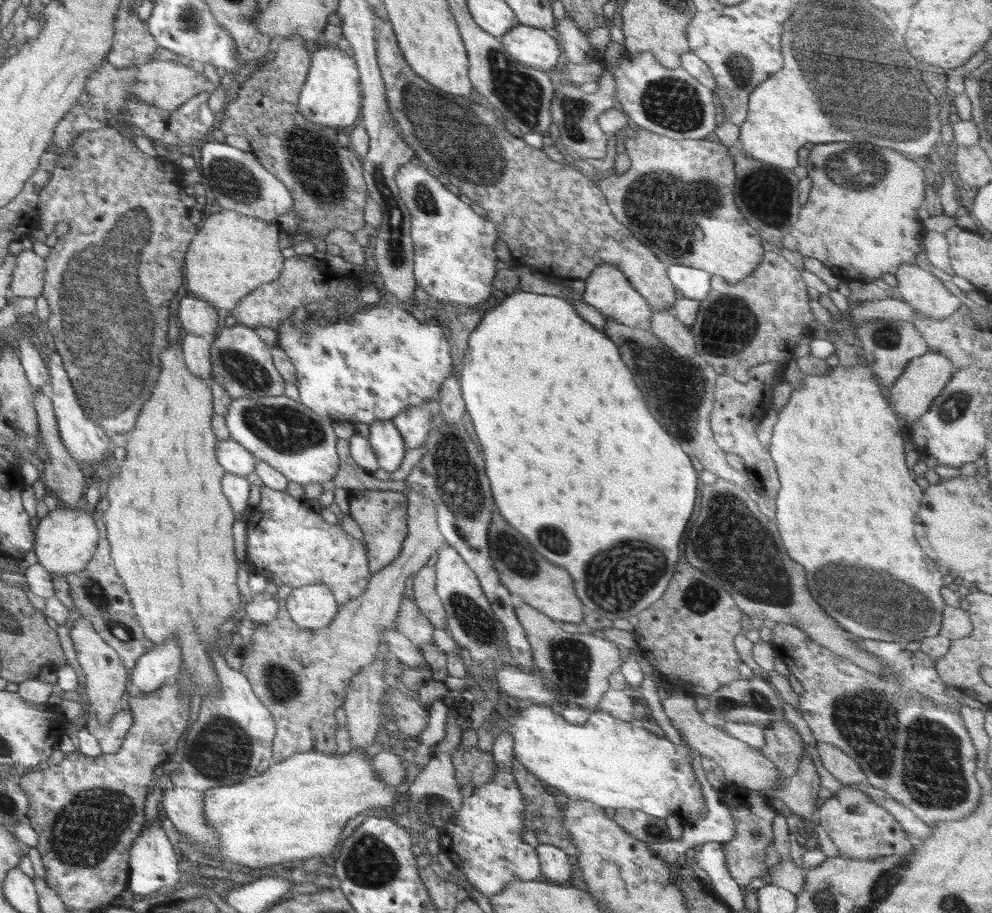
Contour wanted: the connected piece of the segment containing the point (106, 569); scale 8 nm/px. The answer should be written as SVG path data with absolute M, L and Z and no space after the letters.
M96 510L96 514L96 522L100 522L100 530L104 530L104 540L98 542L98 548L83 571L66 573L64 577L69 584L69 593L74 606L78 608L81 616L92 622L96 632L118 653L122 664L130 671L135 667L136 661L154 648L155 644L143 633L132 606L131 595L128 594L111 557L111 543L106 536L102 512Z

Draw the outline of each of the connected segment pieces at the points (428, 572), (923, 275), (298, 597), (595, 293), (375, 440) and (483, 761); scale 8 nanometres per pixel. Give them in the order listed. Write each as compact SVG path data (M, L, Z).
M426 565L412 578L415 604L435 628L444 630L447 618L443 602L435 591L436 569L433 566Z
M902 265L895 277L898 285L887 290L890 298L904 301L914 311L934 320L948 318L963 304L927 267Z
M322 583L293 588L286 599L286 610L302 628L319 629L328 626L339 611L334 593Z
M611 264L598 266L585 280L585 291L582 298L586 304L596 308L606 318L614 318L620 324L647 330L651 332L651 315L652 310L649 308L647 301L640 295L637 290L631 285L620 270Z
M377 420L369 428L368 440L378 458L379 467L387 472L394 472L402 464L406 454L402 435L392 420Z
M458 744L452 753L454 776L459 787L472 783L474 789L484 786L498 772L492 752L482 753L477 746L465 750Z

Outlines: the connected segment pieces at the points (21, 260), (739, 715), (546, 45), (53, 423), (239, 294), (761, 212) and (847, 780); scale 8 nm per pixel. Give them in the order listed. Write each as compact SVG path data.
M28 250L16 255L16 265L10 277L11 295L36 300L43 295L44 286L44 257Z
M762 673L756 674L750 679L741 678L722 686L716 692L707 695L707 699L709 700L708 715L711 718L763 727L774 721L784 720L783 706L785 701L780 698L776 689Z
M519 24L500 37L500 42L509 56L543 71L546 71L544 68L552 70L563 62L560 47L545 29Z
M37 390L35 391L34 401L35 410L38 412L41 442L43 442L47 450L47 459L44 462L44 486L49 494L60 498L64 502L63 506L81 509L82 497L87 490L86 482L84 481L85 474L80 470L71 452L68 452L67 446L64 446L62 442L50 396L44 395L42 390Z
M233 210L218 211L212 213L204 220L204 226L200 228L200 238L192 242L192 250L188 250L186 266L186 282L188 290L197 298L210 302L224 314L236 308L242 298L246 298L250 292L262 285L276 281L282 273L284 256L281 254L278 225L265 220L251 217Z
M740 146L727 147L735 164L735 204L743 214L746 222L760 235L763 250L783 254L784 258L800 273L805 270L803 255L794 254L782 246L782 238L791 232L791 226L799 218L798 178L792 174L793 169L782 169L782 176L768 176L768 172L777 170L776 166L752 158Z
M817 742L815 748L823 767L845 786L856 785L867 779L861 766L840 748L826 742Z

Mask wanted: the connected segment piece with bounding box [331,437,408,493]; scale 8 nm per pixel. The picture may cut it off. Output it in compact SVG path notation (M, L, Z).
M337 437L336 448L340 459L340 466L333 480L331 480L335 487L344 488L346 490L379 490L383 487L385 490L399 493L408 491L407 482L405 480L380 482L371 472L358 466L350 454L349 441L346 441L346 439Z

